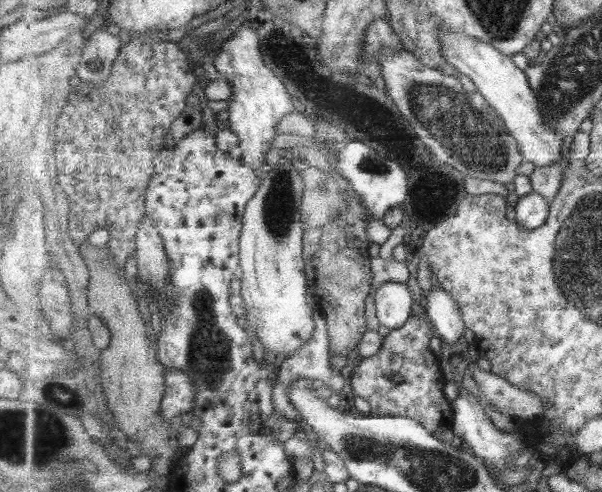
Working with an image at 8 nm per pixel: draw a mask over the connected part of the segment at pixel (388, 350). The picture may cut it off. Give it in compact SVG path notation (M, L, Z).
M409 318L402 328L390 330L377 355L363 358L353 369L350 385L354 396L371 405L370 415L416 419L430 432L453 426L454 411L443 393L447 379L434 335L431 323L422 318Z

